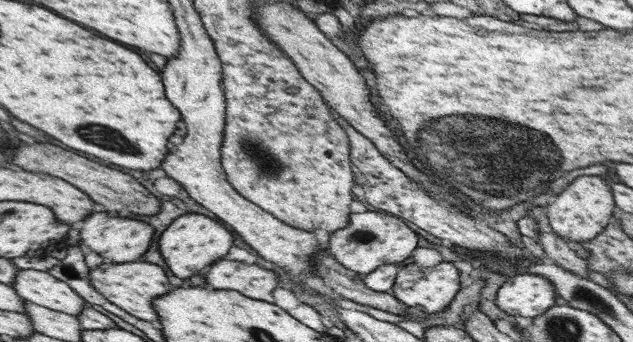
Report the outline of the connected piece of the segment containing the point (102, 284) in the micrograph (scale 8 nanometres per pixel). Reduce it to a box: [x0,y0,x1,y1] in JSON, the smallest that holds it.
[89,261,172,321]

